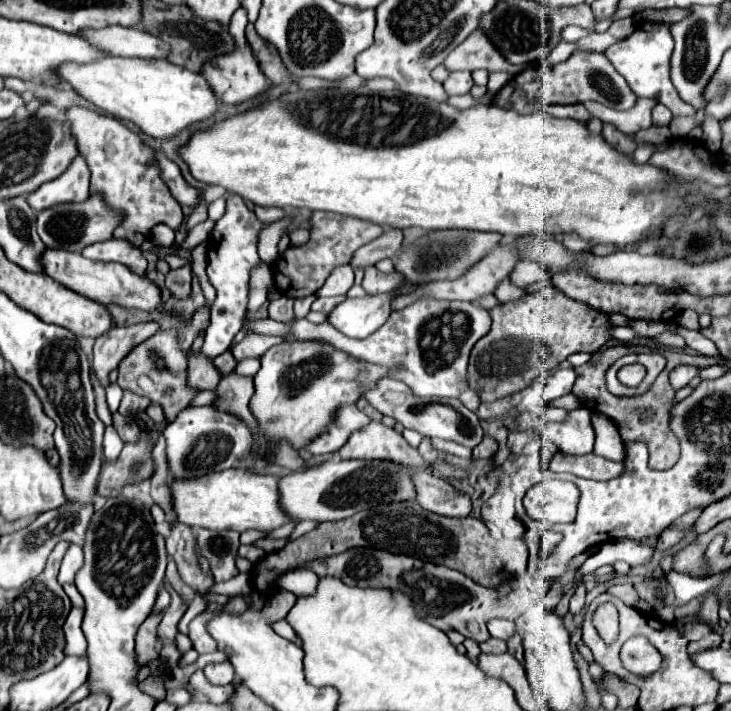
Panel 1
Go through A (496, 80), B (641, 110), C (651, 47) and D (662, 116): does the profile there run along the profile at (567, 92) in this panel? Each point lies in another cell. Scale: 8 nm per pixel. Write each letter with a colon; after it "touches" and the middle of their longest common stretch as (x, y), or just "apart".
A: touches (505, 84)
B: touches (610, 107)
C: touches (620, 74)
D: apart

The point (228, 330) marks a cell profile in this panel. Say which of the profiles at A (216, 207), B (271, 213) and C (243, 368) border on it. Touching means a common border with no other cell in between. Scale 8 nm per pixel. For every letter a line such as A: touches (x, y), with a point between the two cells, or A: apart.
A: touches (224, 210)
B: touches (257, 216)
C: apart

